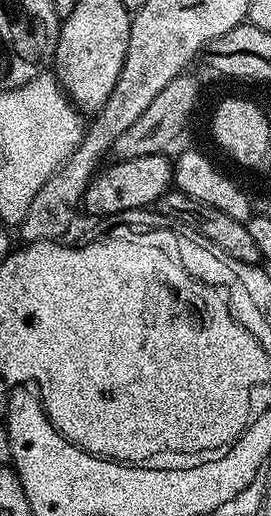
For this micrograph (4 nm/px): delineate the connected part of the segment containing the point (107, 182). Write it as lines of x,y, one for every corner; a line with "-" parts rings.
167,154
143,155
120,159
93,175
84,194
83,210
96,217
116,215
120,211
139,211
159,204
162,196
174,187
174,163

